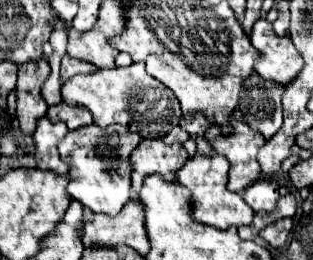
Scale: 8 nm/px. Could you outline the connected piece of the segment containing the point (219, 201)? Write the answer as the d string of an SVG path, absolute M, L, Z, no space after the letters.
M216 151L208 153L208 155L200 155L196 153L194 157L188 159L188 163L176 173L176 181L190 189L192 193L192 219L204 225L212 225L218 229L228 229L228 227L242 227L252 223L252 207L238 195L238 193L230 193L226 189L226 181L228 181L228 161L218 155Z

